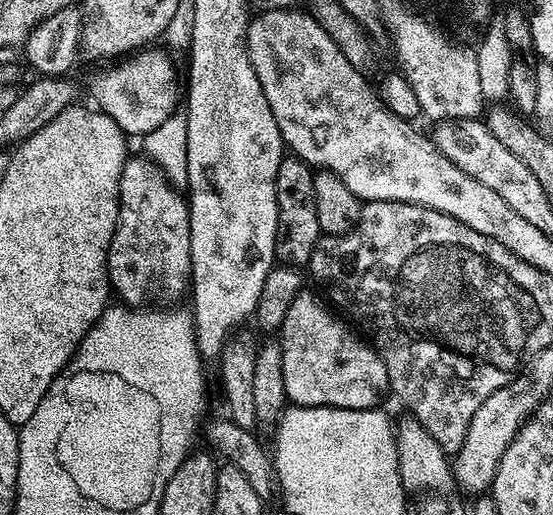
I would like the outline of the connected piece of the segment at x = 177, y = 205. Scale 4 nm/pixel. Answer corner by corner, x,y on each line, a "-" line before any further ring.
131,156
122,168
118,188
118,222
106,256
106,274
110,277
113,292
127,304
142,303
150,291
163,285
178,289
187,284
190,275
190,207
185,196
172,189
156,171
157,166
145,156

